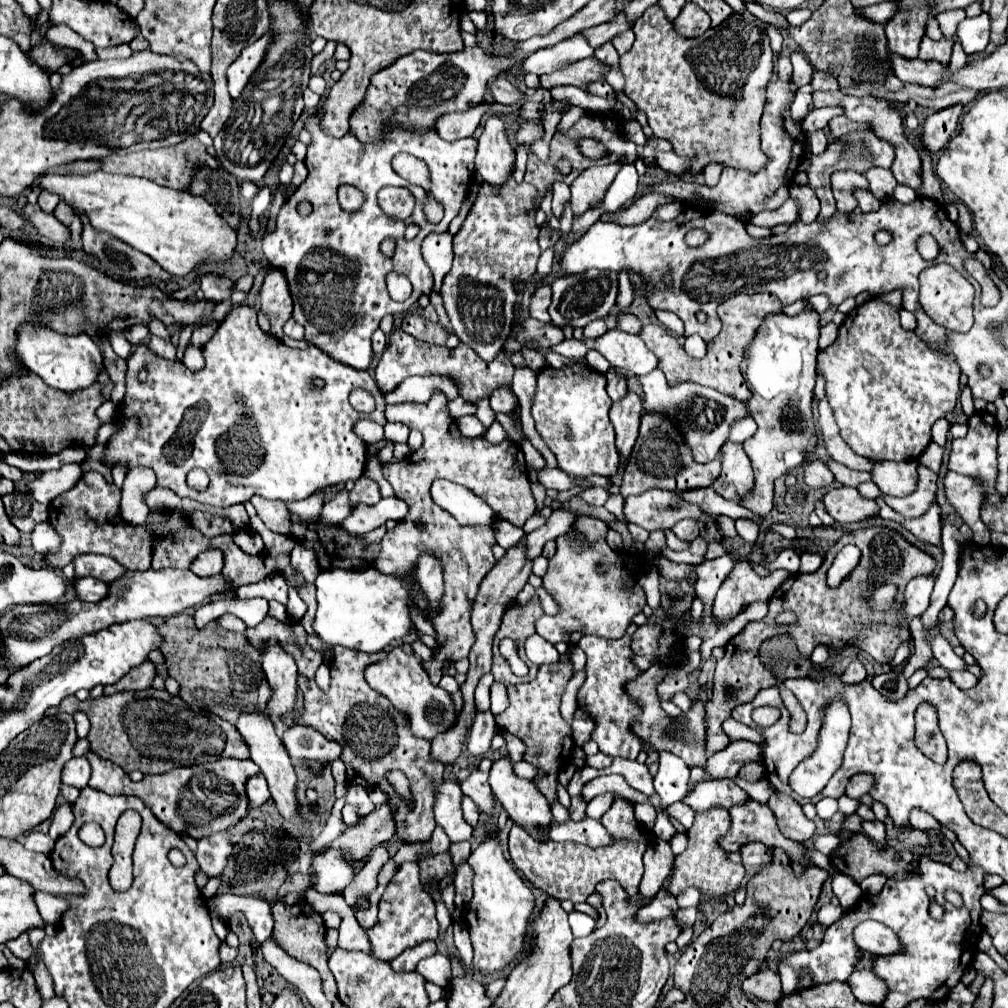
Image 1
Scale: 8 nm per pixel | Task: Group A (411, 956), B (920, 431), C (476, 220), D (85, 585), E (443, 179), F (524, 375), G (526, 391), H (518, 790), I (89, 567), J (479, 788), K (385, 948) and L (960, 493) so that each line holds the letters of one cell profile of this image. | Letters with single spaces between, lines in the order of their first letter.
A
B
C
D
E
F G
H
I
J
K
L

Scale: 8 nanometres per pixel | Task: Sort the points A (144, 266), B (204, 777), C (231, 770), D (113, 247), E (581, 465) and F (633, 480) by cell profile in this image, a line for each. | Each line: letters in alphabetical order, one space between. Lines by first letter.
A D
B C
E
F

